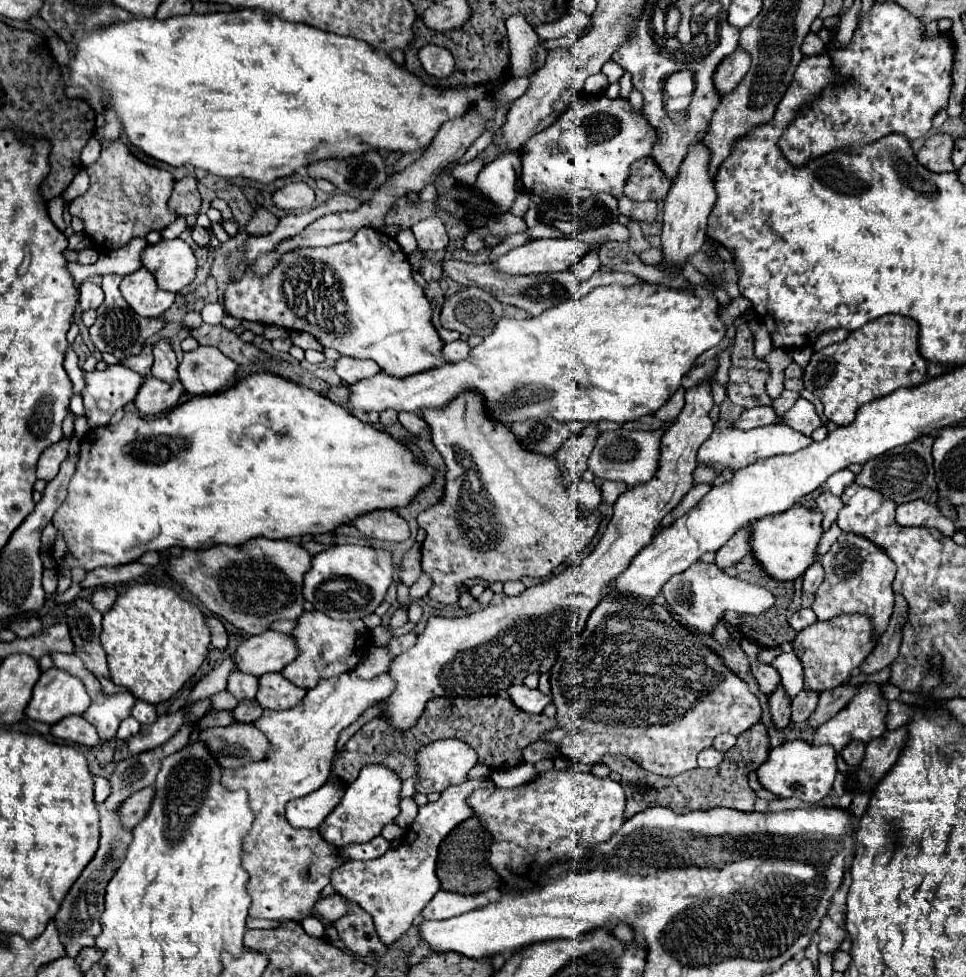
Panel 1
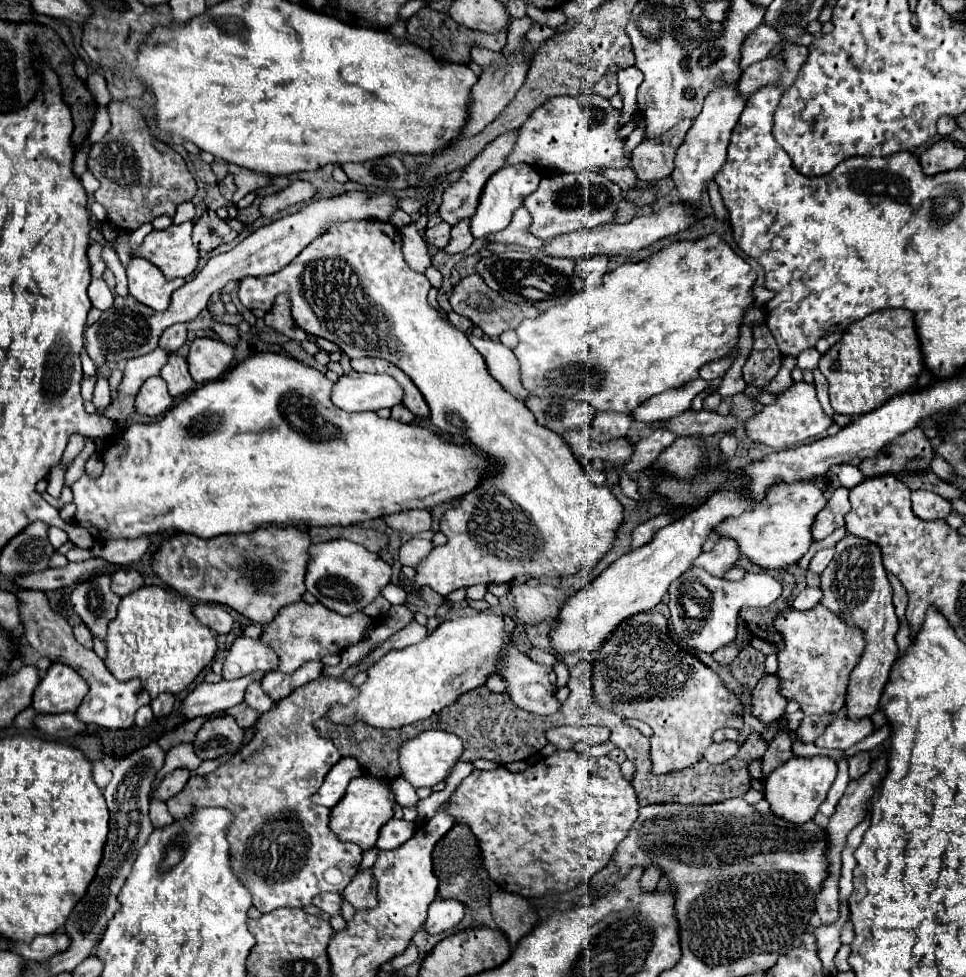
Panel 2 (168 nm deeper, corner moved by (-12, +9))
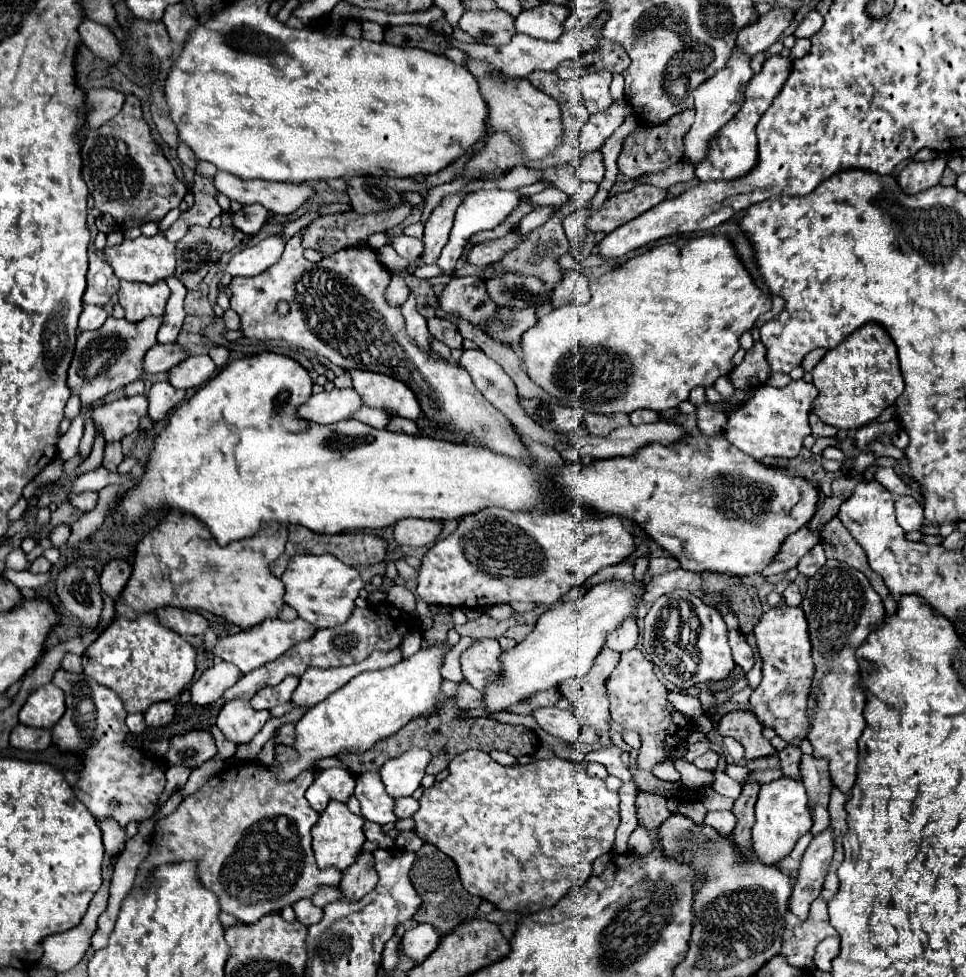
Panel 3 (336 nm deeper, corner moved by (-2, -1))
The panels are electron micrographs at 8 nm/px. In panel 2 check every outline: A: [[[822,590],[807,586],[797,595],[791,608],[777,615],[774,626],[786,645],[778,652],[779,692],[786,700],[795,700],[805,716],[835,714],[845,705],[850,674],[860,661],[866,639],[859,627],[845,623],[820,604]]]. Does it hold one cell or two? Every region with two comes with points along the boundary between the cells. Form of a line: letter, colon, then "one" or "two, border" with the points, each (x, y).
A: two, border (819, 604), (816, 604), (810, 610), (791, 608)

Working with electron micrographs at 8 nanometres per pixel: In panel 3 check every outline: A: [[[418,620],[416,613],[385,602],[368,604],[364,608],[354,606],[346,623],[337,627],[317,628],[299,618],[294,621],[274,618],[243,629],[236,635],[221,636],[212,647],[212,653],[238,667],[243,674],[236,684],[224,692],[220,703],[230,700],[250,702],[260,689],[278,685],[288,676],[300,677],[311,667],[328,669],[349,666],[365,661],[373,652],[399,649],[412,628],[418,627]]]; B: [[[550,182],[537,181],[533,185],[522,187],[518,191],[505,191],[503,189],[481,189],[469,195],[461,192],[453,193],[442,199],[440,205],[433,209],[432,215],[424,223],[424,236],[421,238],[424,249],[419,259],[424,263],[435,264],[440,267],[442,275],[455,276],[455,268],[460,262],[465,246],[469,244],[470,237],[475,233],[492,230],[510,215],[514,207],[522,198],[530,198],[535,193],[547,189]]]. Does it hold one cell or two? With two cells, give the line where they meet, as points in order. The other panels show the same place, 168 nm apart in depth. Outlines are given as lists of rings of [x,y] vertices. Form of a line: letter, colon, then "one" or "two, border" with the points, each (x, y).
A: two, border (317, 628), (312, 636), (300, 640), (276, 659), (270, 660), (266, 664), (243, 674)
B: two, border (465, 195), (455, 209), (448, 240), (441, 249), (436, 259), (437, 262)

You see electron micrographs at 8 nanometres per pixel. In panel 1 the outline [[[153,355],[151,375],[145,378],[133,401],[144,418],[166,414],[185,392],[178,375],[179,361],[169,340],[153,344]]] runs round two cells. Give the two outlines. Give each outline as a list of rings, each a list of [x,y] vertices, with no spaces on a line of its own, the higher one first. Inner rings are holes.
[[[163,339],[153,344],[153,355],[154,363],[151,369],[153,378],[168,384],[176,383],[179,379],[179,361],[170,347],[169,340]]]
[[[150,375],[145,378],[133,402],[144,418],[155,418],[173,409],[184,392],[180,379],[168,384]]]

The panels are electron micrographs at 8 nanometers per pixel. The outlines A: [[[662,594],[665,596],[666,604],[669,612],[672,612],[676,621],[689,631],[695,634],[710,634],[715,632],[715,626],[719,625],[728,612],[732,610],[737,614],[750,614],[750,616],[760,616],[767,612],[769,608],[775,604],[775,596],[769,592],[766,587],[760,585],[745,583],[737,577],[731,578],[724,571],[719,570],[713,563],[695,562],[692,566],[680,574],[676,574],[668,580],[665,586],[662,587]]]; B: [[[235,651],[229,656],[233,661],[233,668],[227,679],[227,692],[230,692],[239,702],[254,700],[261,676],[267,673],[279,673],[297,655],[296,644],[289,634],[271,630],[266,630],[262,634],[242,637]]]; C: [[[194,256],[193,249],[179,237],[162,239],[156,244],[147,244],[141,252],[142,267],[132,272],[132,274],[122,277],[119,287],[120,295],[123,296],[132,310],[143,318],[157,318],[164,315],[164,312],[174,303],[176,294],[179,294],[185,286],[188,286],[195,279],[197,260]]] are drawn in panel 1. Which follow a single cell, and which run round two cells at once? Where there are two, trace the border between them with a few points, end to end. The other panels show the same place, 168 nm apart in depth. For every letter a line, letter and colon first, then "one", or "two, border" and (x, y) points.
A: one
B: two, border (231, 671), (237, 670), (254, 675), (258, 679)
C: two, border (142, 267), (154, 278), (155, 283), (161, 289), (172, 291), (175, 294)

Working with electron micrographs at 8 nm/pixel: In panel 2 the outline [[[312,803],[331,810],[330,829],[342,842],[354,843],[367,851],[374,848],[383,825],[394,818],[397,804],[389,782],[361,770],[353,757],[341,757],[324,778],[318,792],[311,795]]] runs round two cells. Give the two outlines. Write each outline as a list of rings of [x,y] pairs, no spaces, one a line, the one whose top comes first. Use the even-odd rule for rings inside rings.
[[[341,757],[324,778],[318,792],[311,795],[312,803],[332,809],[344,797],[353,778],[363,775],[359,763],[353,757]]]
[[[363,773],[352,779],[344,797],[332,807],[329,827],[340,841],[354,843],[363,851],[370,850],[376,846],[382,826],[394,818],[396,804],[396,797],[387,780]]]

